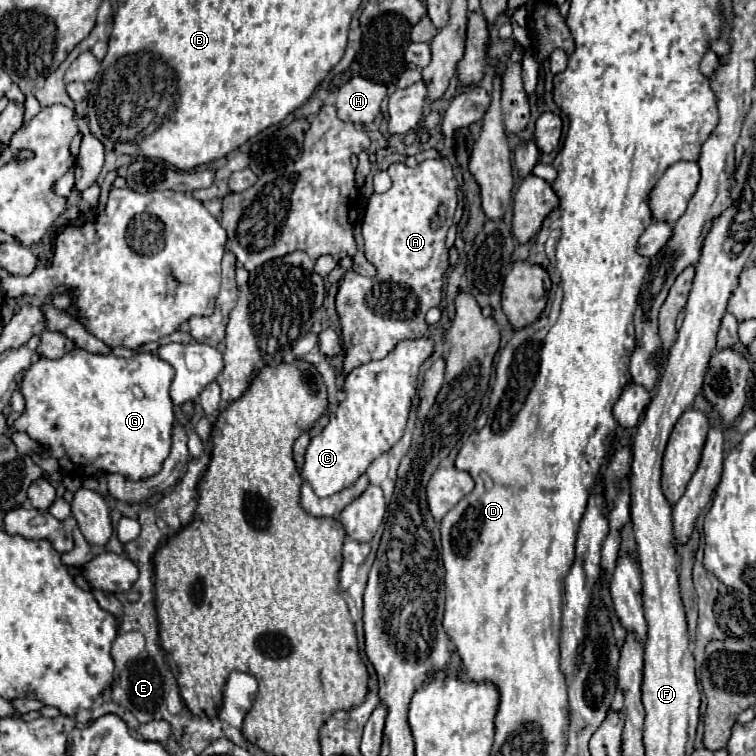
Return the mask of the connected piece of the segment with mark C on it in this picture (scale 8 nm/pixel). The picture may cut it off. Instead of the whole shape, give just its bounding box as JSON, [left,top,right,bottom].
[300,338,432,496]

